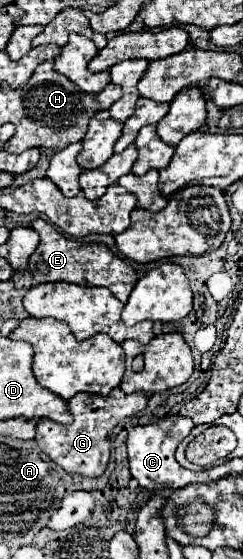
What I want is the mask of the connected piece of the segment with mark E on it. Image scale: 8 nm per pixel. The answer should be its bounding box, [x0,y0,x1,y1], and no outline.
[29,219,137,303]

